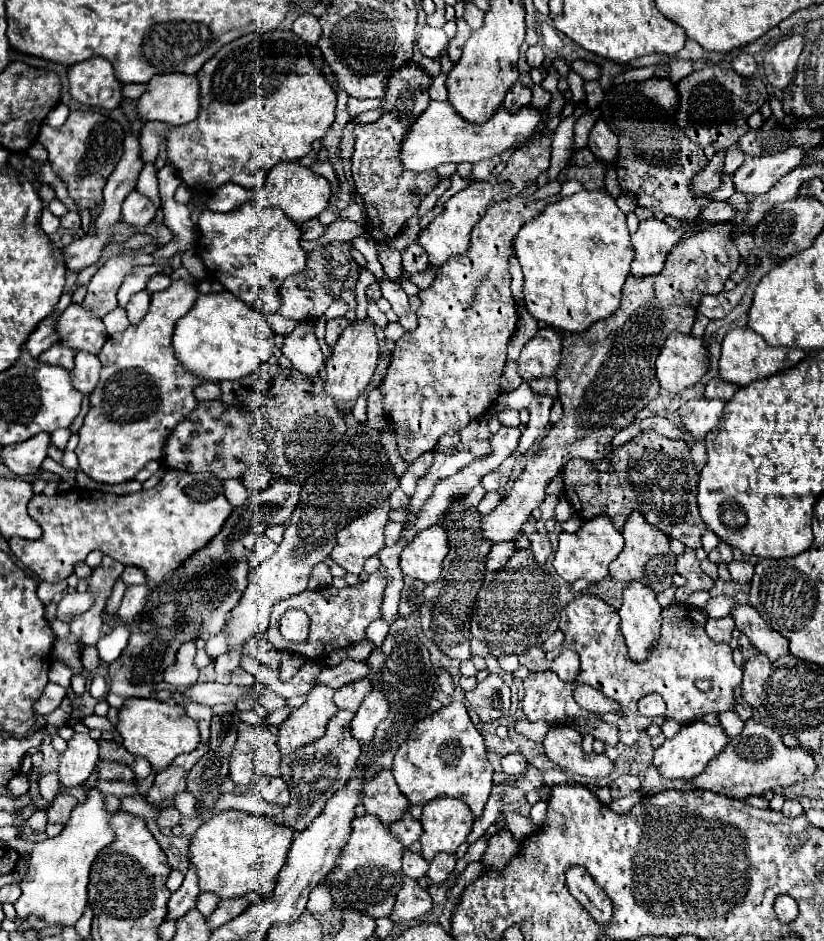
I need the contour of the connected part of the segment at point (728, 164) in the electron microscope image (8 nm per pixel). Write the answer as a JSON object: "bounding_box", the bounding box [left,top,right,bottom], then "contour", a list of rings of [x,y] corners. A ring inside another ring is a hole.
{"bounding_box":[721,142,745,182],"contour":[[[735,142],[725,151],[724,168],[721,174],[721,182],[724,178],[734,173],[744,162],[745,155],[739,149],[739,143]]]}

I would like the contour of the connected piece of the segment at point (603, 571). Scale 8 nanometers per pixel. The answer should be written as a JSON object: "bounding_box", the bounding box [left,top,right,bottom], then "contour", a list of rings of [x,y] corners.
{"bounding_box":[553,516,623,582],"contour":[[[597,516],[585,522],[575,534],[569,532],[559,534],[559,546],[555,552],[553,568],[565,582],[575,582],[579,578],[585,578],[587,582],[601,582],[609,574],[609,564],[621,550],[623,550],[623,536],[613,528],[607,516]]]}

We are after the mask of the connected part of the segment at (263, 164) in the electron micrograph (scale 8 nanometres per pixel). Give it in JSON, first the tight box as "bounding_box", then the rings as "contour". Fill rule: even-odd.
{"bounding_box":[167,32,335,190],"contour":[[[293,32],[261,36],[257,42],[223,46],[197,72],[201,86],[201,110],[197,120],[177,126],[167,134],[167,156],[177,166],[179,178],[191,190],[217,190],[227,182],[243,188],[257,188],[265,182],[267,170],[277,162],[299,160],[309,150],[313,140],[323,138],[335,122],[335,92],[313,66],[309,46]]]}

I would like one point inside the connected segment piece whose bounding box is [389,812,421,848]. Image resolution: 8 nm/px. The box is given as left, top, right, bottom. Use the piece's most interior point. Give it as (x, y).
(408, 829)

